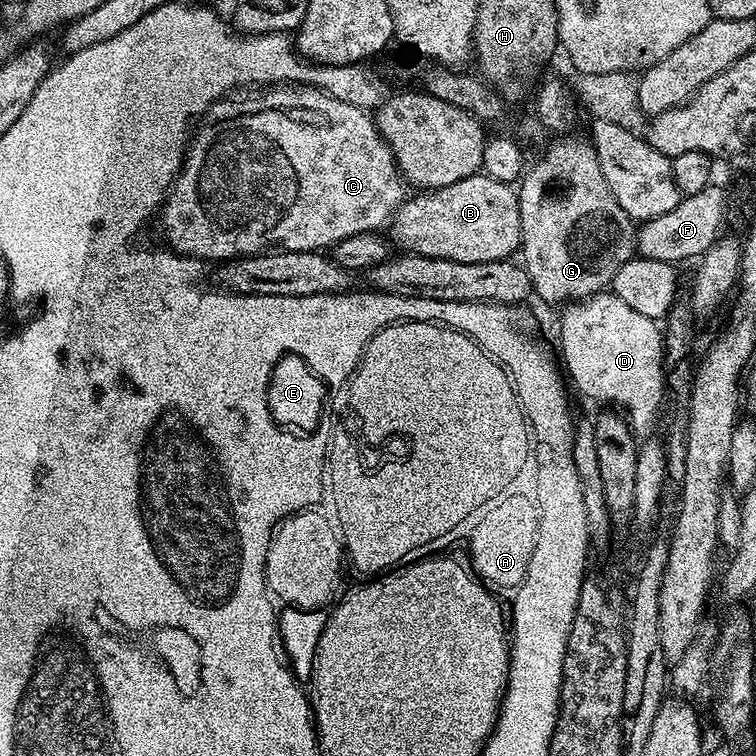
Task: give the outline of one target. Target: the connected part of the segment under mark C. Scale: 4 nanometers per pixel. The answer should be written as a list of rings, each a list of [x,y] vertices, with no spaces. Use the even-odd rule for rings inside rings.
[[[273,84],[265,87],[257,96],[244,96],[241,100],[232,100],[233,98],[225,98],[217,100],[203,116],[199,117],[198,123],[195,125],[194,131],[191,133],[187,149],[184,153],[184,165],[180,167],[179,174],[174,177],[170,191],[167,193],[166,199],[159,209],[158,221],[160,220],[160,228],[164,231],[163,243],[167,245],[171,251],[180,253],[181,256],[191,256],[199,258],[201,261],[209,262],[208,260],[220,260],[216,262],[227,262],[242,256],[258,256],[262,252],[318,252],[321,250],[331,249],[333,244],[342,242],[346,238],[350,238],[354,234],[362,234],[363,232],[374,232],[384,227],[391,221],[392,215],[399,210],[400,205],[406,199],[406,181],[400,175],[394,154],[390,150],[390,146],[382,138],[382,134],[376,129],[376,121],[365,109],[354,106],[350,102],[342,102],[338,98],[334,98],[329,92],[323,92],[321,88],[317,88],[311,84]]]

